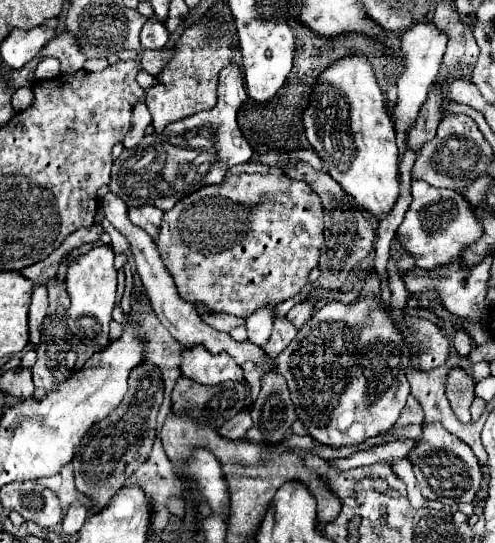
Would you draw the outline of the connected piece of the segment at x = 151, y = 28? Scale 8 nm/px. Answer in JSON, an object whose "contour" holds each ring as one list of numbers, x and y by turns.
{"contour":[[149,19,141,29,141,47,143,49,163,49,169,39,169,33,161,21]]}

